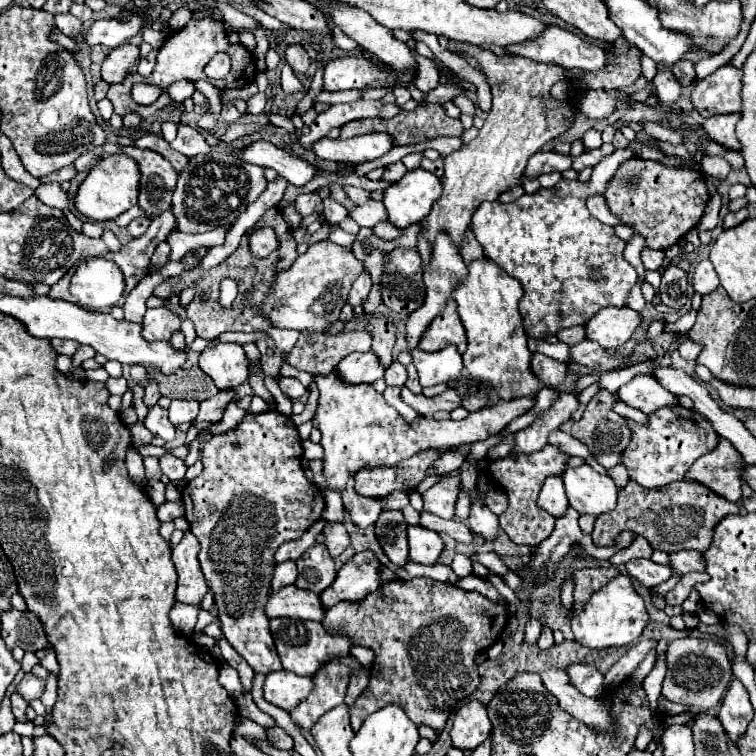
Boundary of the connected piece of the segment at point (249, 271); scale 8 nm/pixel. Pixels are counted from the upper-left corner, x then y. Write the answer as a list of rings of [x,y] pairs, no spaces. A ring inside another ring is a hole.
[[[278,207],[268,209],[268,211],[260,217],[260,221],[258,221],[256,225],[258,225],[258,227],[264,227],[264,225],[274,227],[274,229],[276,229],[276,235],[278,235],[278,239],[280,239],[280,249],[274,251],[272,255],[264,257],[264,259],[256,259],[256,257],[252,257],[250,251],[248,251],[248,235],[246,235],[244,241],[240,241],[240,247],[228,257],[228,261],[224,261],[222,265],[212,267],[212,269],[208,269],[208,271],[202,273],[202,277],[194,283],[194,287],[198,289],[198,293],[200,293],[204,287],[210,291],[210,295],[212,295],[212,293],[218,293],[218,285],[220,285],[220,281],[222,281],[224,277],[234,279],[234,281],[238,283],[238,291],[240,291],[238,297],[236,297],[236,301],[234,301],[234,305],[232,305],[230,309],[224,309],[224,307],[218,303],[216,297],[210,297],[206,303],[202,303],[200,297],[194,297],[194,301],[186,307],[188,319],[194,323],[196,335],[202,337],[202,339],[216,339],[218,335],[222,335],[222,333],[226,333],[226,331],[244,331],[244,333],[250,333],[250,331],[272,329],[272,325],[268,325],[268,321],[264,321],[264,317],[260,317],[258,305],[260,305],[260,301],[266,297],[264,293],[266,293],[266,289],[270,289],[268,283],[272,281],[274,273],[278,273],[278,271],[282,271],[282,269],[288,269],[288,267],[294,263],[294,259],[298,257],[298,253],[296,253],[296,241],[294,241],[294,237],[292,237],[292,229],[290,229],[288,223],[284,221],[282,211],[280,211]]]

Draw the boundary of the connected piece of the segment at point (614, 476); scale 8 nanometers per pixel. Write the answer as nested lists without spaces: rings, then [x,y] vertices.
[[[616,465],[616,467],[612,467],[612,469],[606,471],[606,473],[608,473],[608,477],[616,483],[618,489],[622,489],[622,485],[628,483],[628,471],[626,471],[626,467],[622,467],[622,465]]]

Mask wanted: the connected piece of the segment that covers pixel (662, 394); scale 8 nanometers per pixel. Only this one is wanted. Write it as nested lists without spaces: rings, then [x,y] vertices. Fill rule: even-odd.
[[[638,375],[630,383],[622,385],[618,399],[642,413],[654,413],[664,405],[678,405],[678,397],[666,391],[652,375]]]

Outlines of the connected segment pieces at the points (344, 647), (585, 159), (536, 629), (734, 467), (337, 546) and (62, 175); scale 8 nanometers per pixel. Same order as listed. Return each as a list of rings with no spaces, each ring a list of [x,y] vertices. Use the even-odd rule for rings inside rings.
[[[278,617],[278,619],[270,619],[270,631],[272,631],[272,637],[274,637],[274,643],[276,643],[284,669],[292,671],[296,675],[312,677],[332,657],[346,657],[350,653],[348,637],[334,637],[334,635],[326,633],[322,623],[318,623],[318,621],[304,621],[304,619],[296,619],[296,617]]]
[[[602,145],[600,149],[594,149],[594,151],[586,151],[586,153],[582,153],[582,155],[578,155],[578,157],[574,157],[574,161],[572,161],[572,169],[574,171],[582,171],[582,169],[586,169],[586,167],[594,167],[598,161],[600,161],[600,157],[604,157],[604,155],[610,155],[614,151],[614,145]]]
[[[530,617],[530,619],[528,619],[528,623],[526,623],[524,641],[528,641],[528,643],[536,643],[536,641],[538,641],[538,637],[540,637],[540,629],[542,629],[540,621],[538,621],[538,619],[534,619],[534,617]]]
[[[720,439],[718,447],[702,455],[684,475],[688,481],[704,483],[712,493],[736,503],[742,497],[742,471],[744,459],[726,439]]]
[[[326,523],[322,529],[322,535],[324,535],[324,545],[328,547],[330,557],[338,557],[350,545],[350,537],[348,537],[344,525],[340,525],[340,523],[332,523],[332,525]]]
[[[68,165],[64,169],[58,169],[56,173],[50,173],[46,179],[42,179],[42,183],[50,183],[50,181],[62,183],[62,181],[70,181],[74,175],[76,175],[76,167],[74,165]]]

